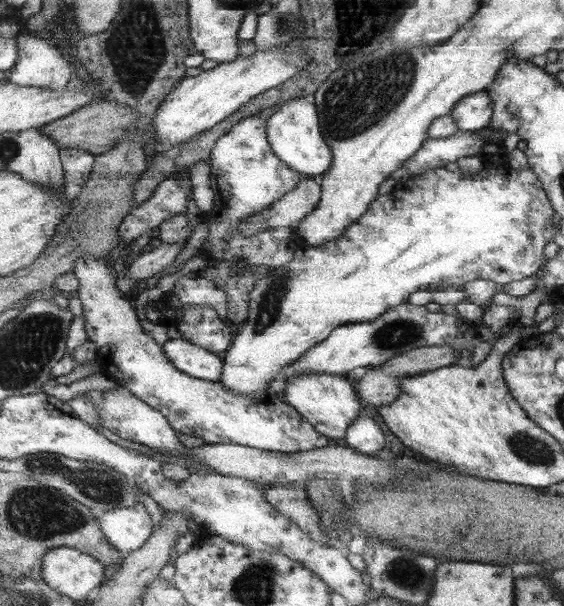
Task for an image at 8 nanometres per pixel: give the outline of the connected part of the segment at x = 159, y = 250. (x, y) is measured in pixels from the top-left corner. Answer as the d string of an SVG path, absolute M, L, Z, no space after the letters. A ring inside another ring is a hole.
M162 242L156 249L139 254L134 263L128 267L130 276L138 282L155 277L165 268L173 266L175 259L181 255L183 247L183 244Z

